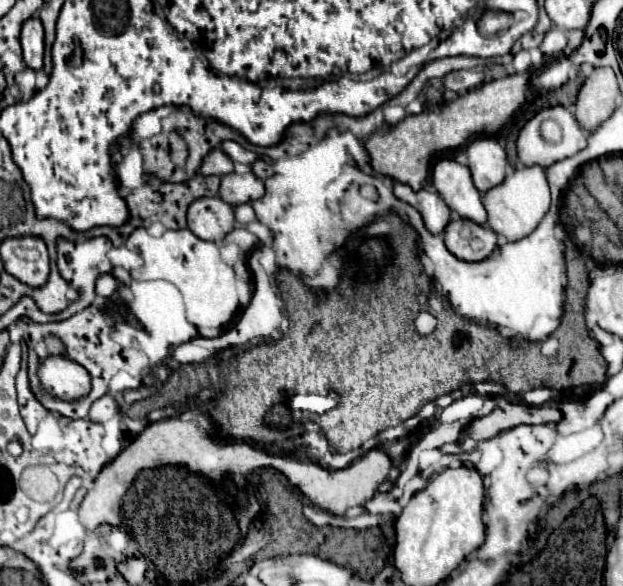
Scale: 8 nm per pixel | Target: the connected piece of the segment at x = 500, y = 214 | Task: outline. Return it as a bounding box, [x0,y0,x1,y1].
[484,165,550,241]

